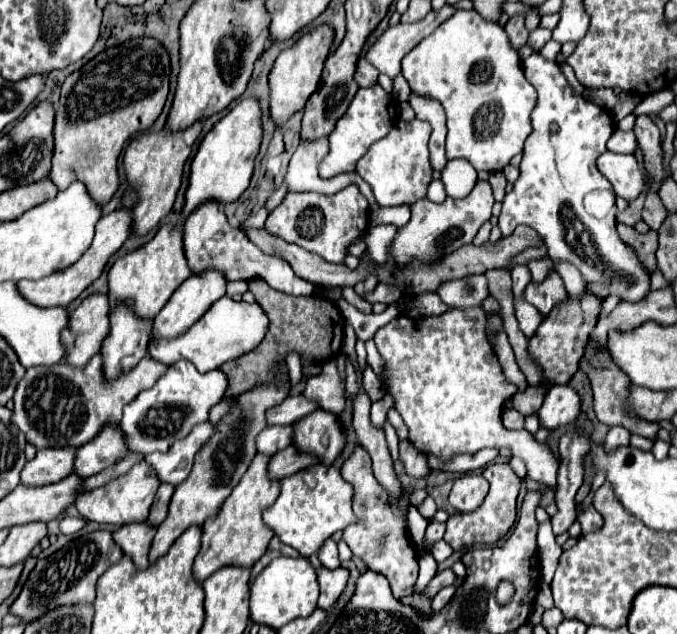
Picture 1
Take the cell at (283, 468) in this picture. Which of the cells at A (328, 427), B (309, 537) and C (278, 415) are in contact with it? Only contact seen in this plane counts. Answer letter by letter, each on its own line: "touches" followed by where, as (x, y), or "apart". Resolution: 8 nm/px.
A: touches (305, 452)
B: touches (298, 471)
C: apart

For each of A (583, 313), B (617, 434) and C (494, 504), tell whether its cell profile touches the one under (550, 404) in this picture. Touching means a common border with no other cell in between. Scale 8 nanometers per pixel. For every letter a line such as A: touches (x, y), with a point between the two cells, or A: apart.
A: touches (560, 384)
B: apart
C: apart

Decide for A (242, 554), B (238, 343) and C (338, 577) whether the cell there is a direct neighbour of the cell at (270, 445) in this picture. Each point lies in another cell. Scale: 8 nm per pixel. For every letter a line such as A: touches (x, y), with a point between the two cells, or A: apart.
A: touches (263, 454)
B: apart
C: apart

